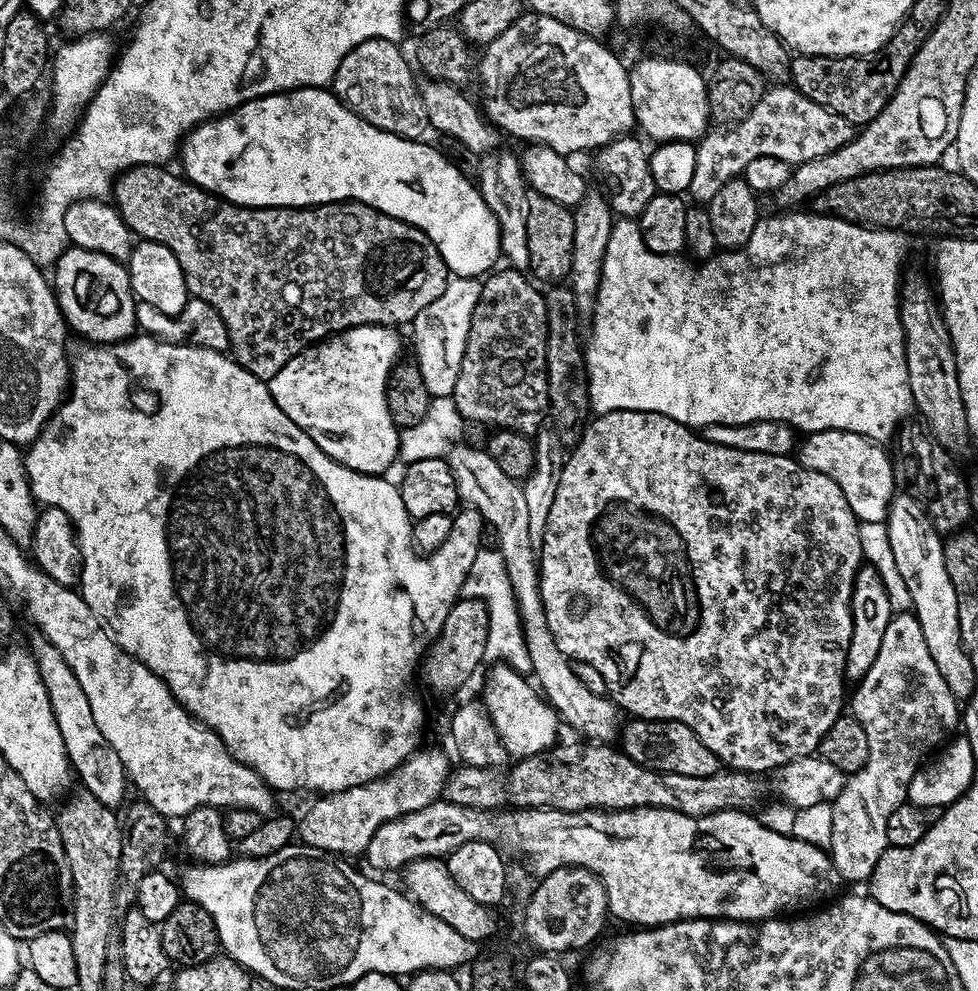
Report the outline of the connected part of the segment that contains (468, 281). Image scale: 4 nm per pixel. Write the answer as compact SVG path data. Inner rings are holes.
M458 276L449 279L446 290L412 319L410 331L416 343L414 362L426 382L426 390L432 397L451 397L458 382L458 370L466 354L466 338L470 334L470 318L474 306L478 306L481 281L474 276Z

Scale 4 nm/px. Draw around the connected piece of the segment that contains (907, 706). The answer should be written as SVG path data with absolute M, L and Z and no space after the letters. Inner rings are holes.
M911 611L893 615L886 634L882 634L874 666L866 670L855 688L856 693L850 696L850 712L862 722L862 730L866 730L870 758L862 770L845 779L844 789L831 803L834 830L827 851L841 881L868 882L874 866L878 866L878 858L890 846L886 838L890 814L905 803L916 769L925 763L929 753L949 739L948 731L955 724L957 727L962 708L950 686L946 686L946 678L942 678L942 670L938 670L930 654L930 646L926 646L922 626Z

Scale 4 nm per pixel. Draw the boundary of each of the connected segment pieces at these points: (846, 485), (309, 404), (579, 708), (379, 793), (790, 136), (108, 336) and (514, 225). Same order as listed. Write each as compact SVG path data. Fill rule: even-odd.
M833 428L813 432L804 439L798 448L800 465L838 482L838 490L846 494L846 502L850 502L850 510L854 510L860 523L885 523L892 497L898 492L898 481L892 473L892 458L887 451L884 453L885 445L862 434Z
M359 324L357 328L345 328L344 331L335 333L317 343L310 348L305 348L294 358L290 358L290 362L286 362L286 366L282 366L282 370L278 370L278 374L274 374L272 380L267 381L270 394L274 398L274 402L278 406L278 410L282 410L282 414L286 414L286 418L290 418L290 422L294 422L306 434L310 434L310 438L314 438L316 445L325 452L334 462L338 462L342 466L346 466L355 472L361 472L367 476L378 476L387 473L387 468L392 463L397 463L400 454L400 436L401 429L396 427L396 423L392 420L390 414L390 406L388 405L388 386L390 377L401 359L400 356L400 336L395 327L385 326L383 324Z
M460 442L448 452L446 459L448 465L452 467L452 473L456 479L456 485L460 491L460 499L465 505L476 508L482 518L489 525L496 527L496 540L499 552L503 554L506 566L509 570L510 583L513 592L517 596L517 604L520 607L521 618L524 623L524 634L526 640L526 649L529 650L530 662L532 663L531 675L536 676L535 683L538 685L539 691L545 700L551 704L557 717L561 721L564 720L576 732L581 732L581 737L587 738L592 742L612 742L621 735L622 732L622 712L619 707L607 695L599 696L597 689L591 684L582 682L582 678L578 678L578 674L574 674L572 669L573 661L567 656L563 656L558 650L558 646L554 642L554 634L550 634L550 626L546 622L546 614L544 613L544 603L540 600L540 570L538 567L538 551L530 544L529 535L529 511L526 510L526 498L524 497L524 489L519 483L506 475L498 462L491 457L488 451L483 447L471 448L467 442Z
M419 751L408 758L395 772L372 780L358 788L321 795L298 820L299 843L344 858L359 857L370 846L370 840L383 824L411 812L422 810L444 795L450 767L440 752Z
M778 84L769 87L762 99L757 102L746 118L736 125L720 130L720 133L707 133L697 143L693 177L687 193L695 199L698 204L707 204L718 194L718 190L730 180L735 180L743 175L746 166L760 157L781 158L790 166L801 164L812 158L821 157L823 154L832 153L840 149L846 142L855 136L854 126L841 115L828 111L816 100L808 99L790 84Z
M68 246L55 257L54 291L64 323L73 333L94 344L116 344L137 331L136 305L128 269L119 260L85 248Z
M493 150L481 155L480 180L478 187L486 206L499 223L500 247L507 263L517 271L525 271L529 264L529 246L526 243L526 219L529 210L529 187L522 173L521 163L514 159L504 158L500 150Z

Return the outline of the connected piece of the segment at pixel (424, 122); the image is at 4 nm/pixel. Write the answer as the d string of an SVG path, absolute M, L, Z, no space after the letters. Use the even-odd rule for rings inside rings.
M367 40L354 46L342 58L342 66L338 66L330 88L350 111L366 122L395 136L419 140L424 131L429 131L428 115L426 106L422 106L417 77L412 77L413 65L410 60L408 65L400 47L395 40Z

